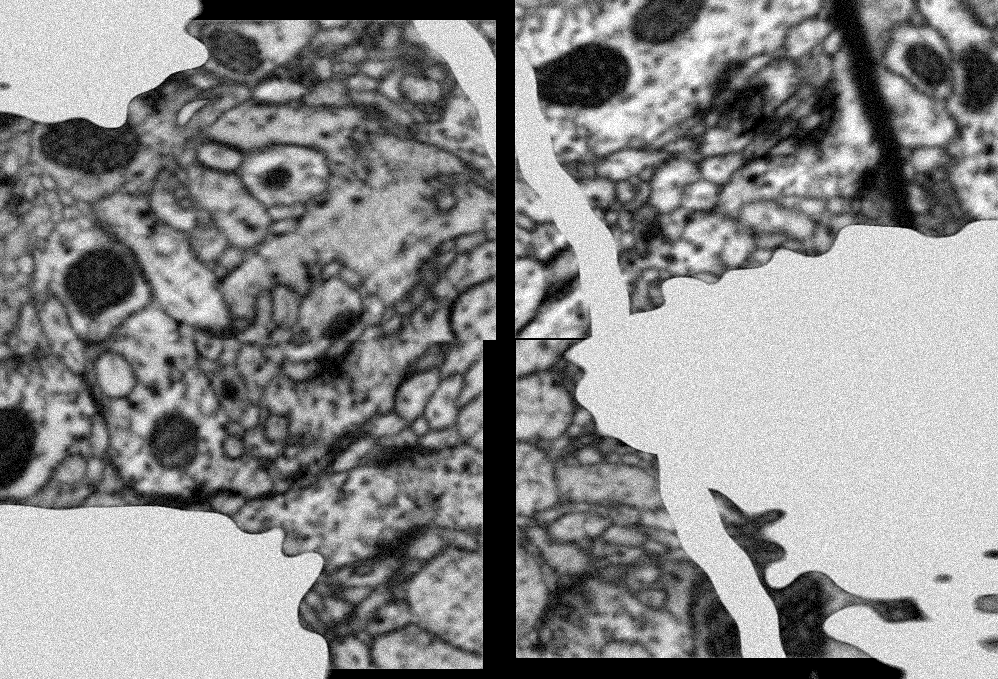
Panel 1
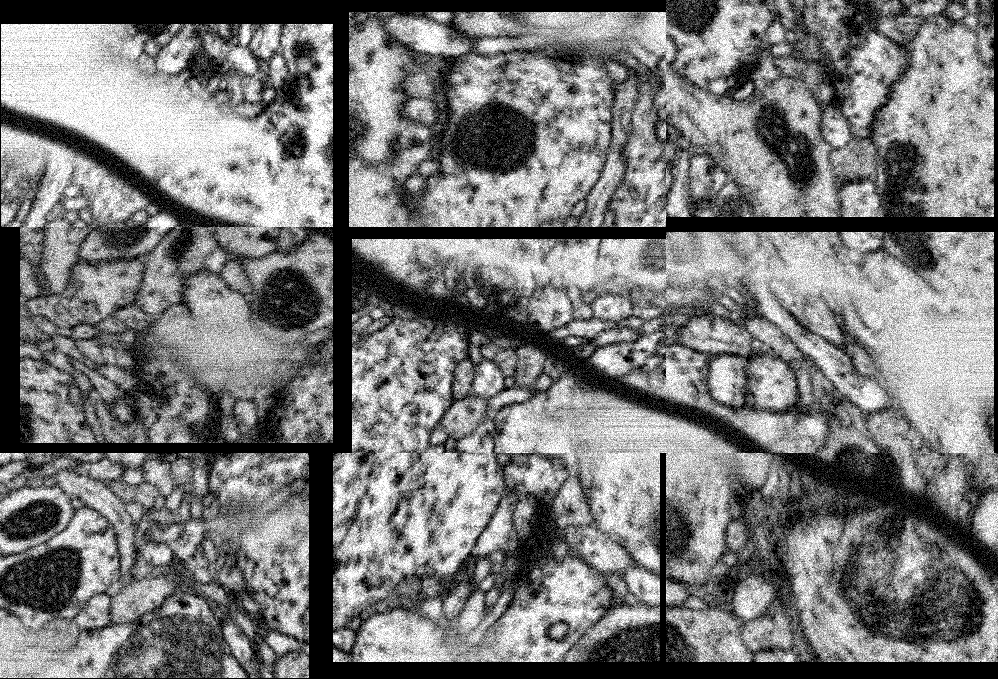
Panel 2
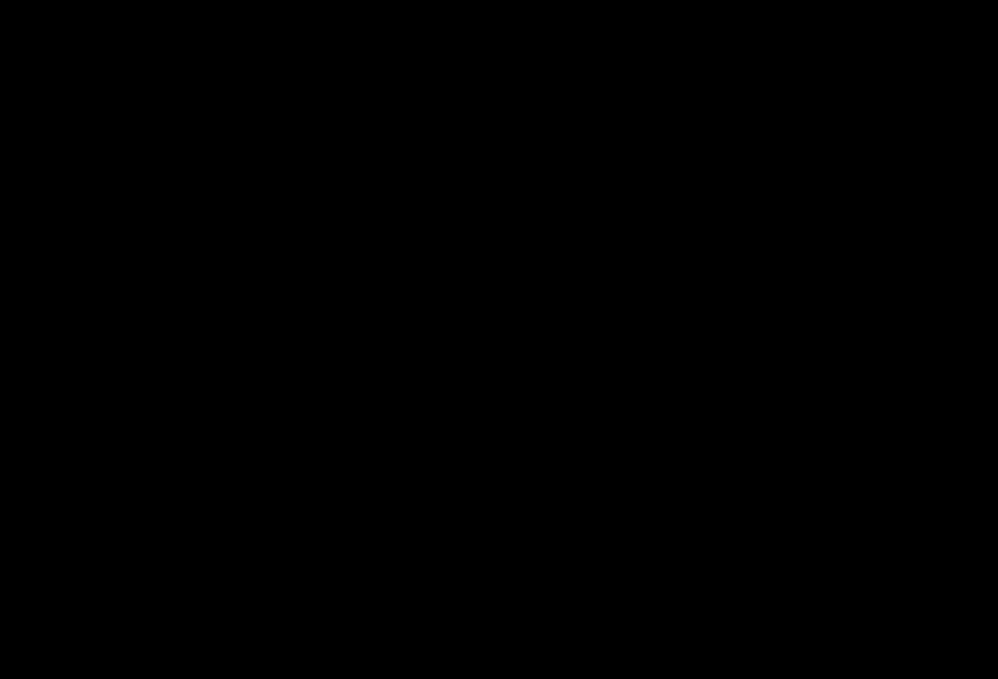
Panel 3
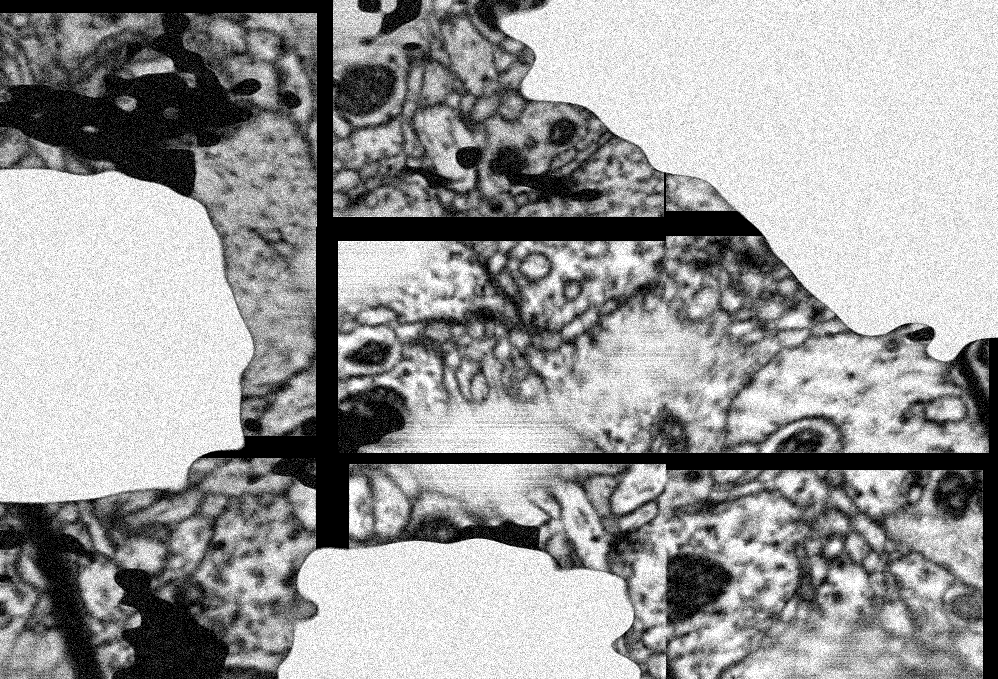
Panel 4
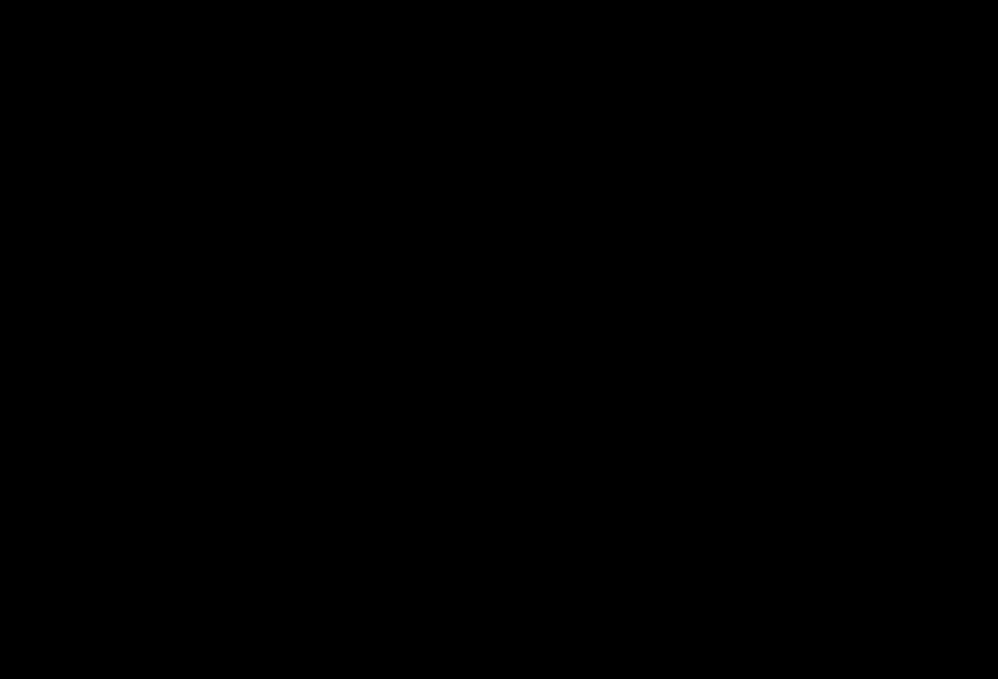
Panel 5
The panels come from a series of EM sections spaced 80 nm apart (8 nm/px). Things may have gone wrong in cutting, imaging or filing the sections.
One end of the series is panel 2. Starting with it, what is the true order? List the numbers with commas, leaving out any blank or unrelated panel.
2, 4, 1

